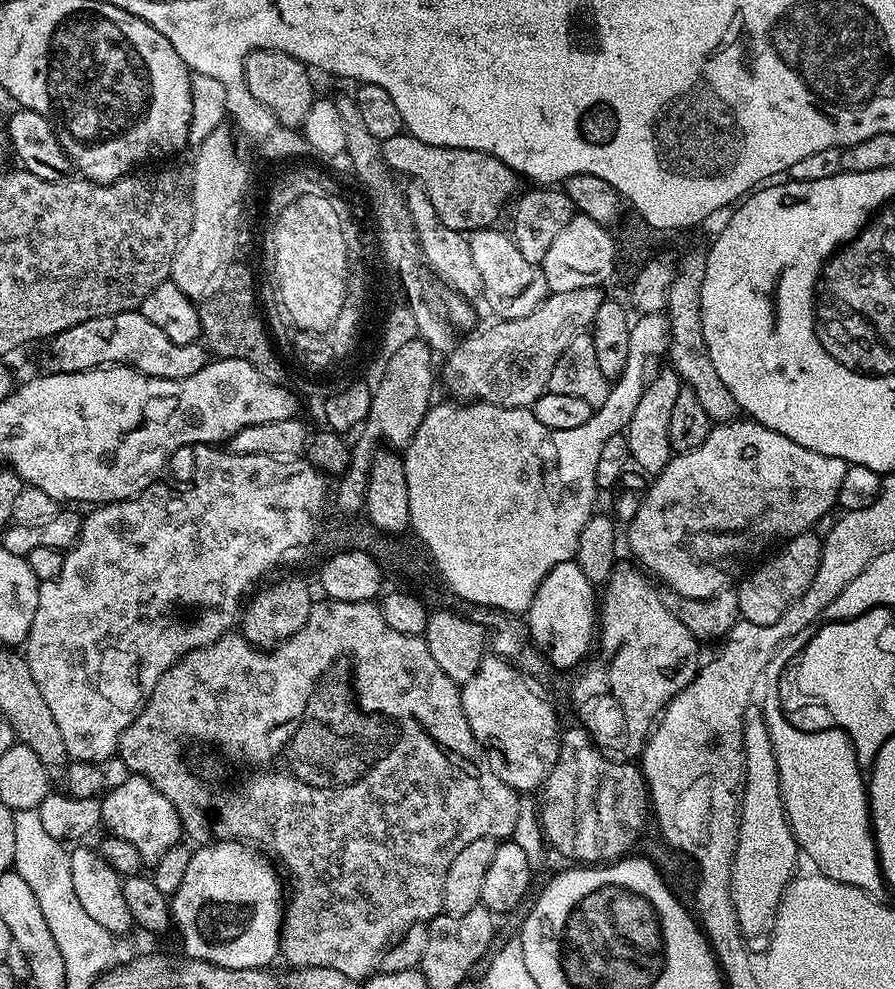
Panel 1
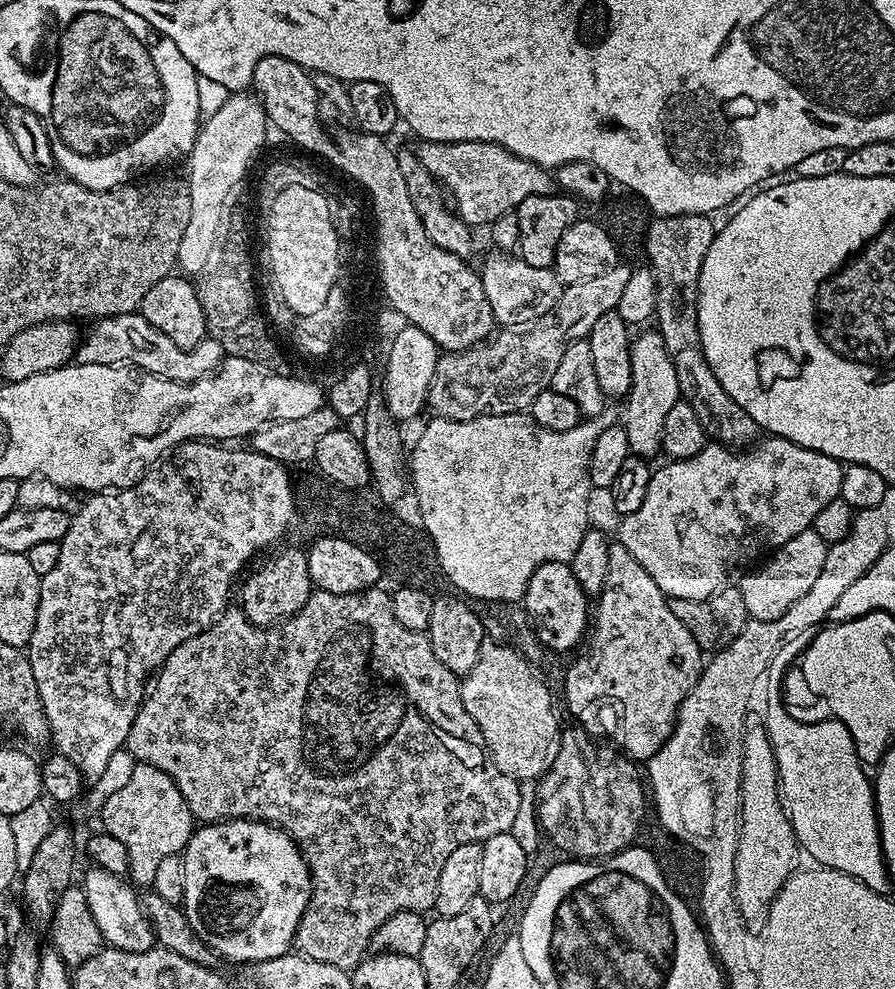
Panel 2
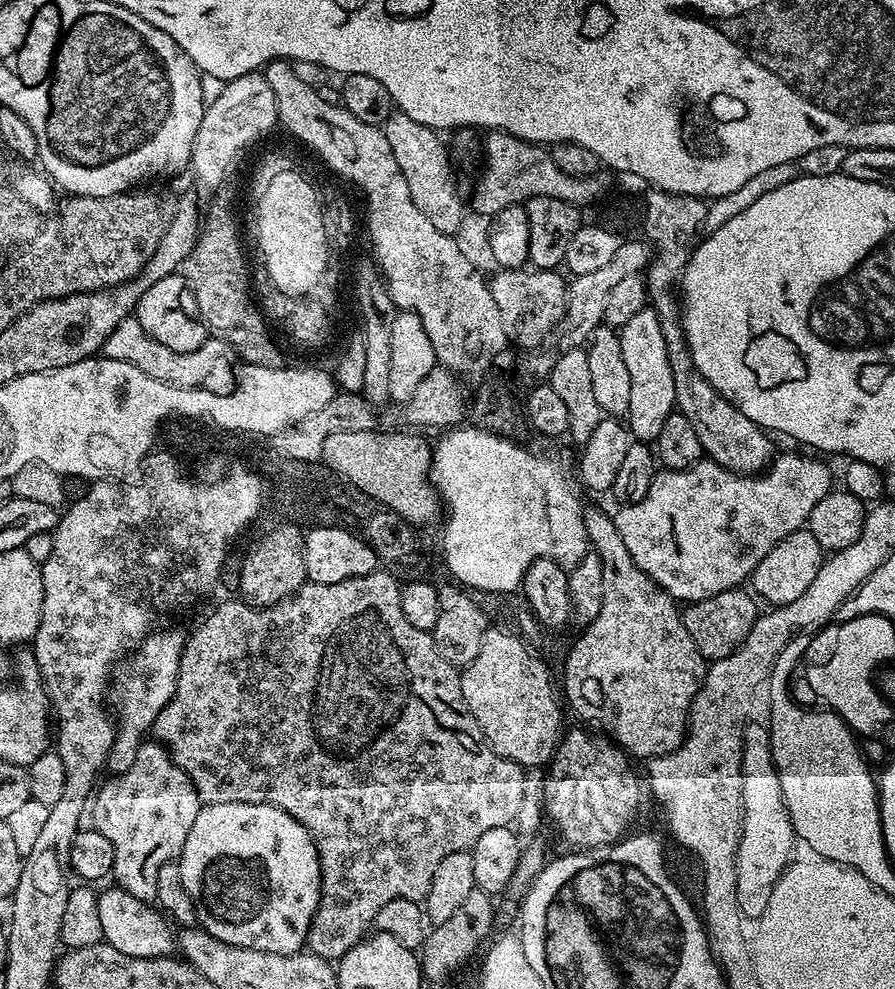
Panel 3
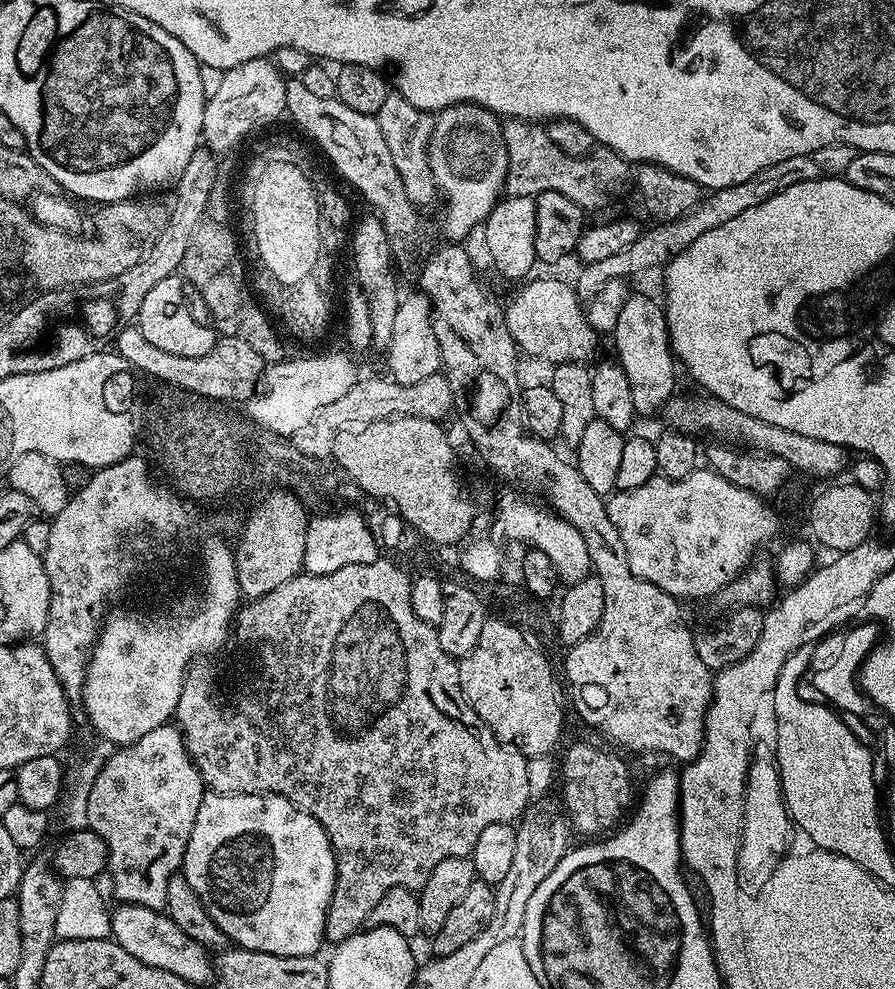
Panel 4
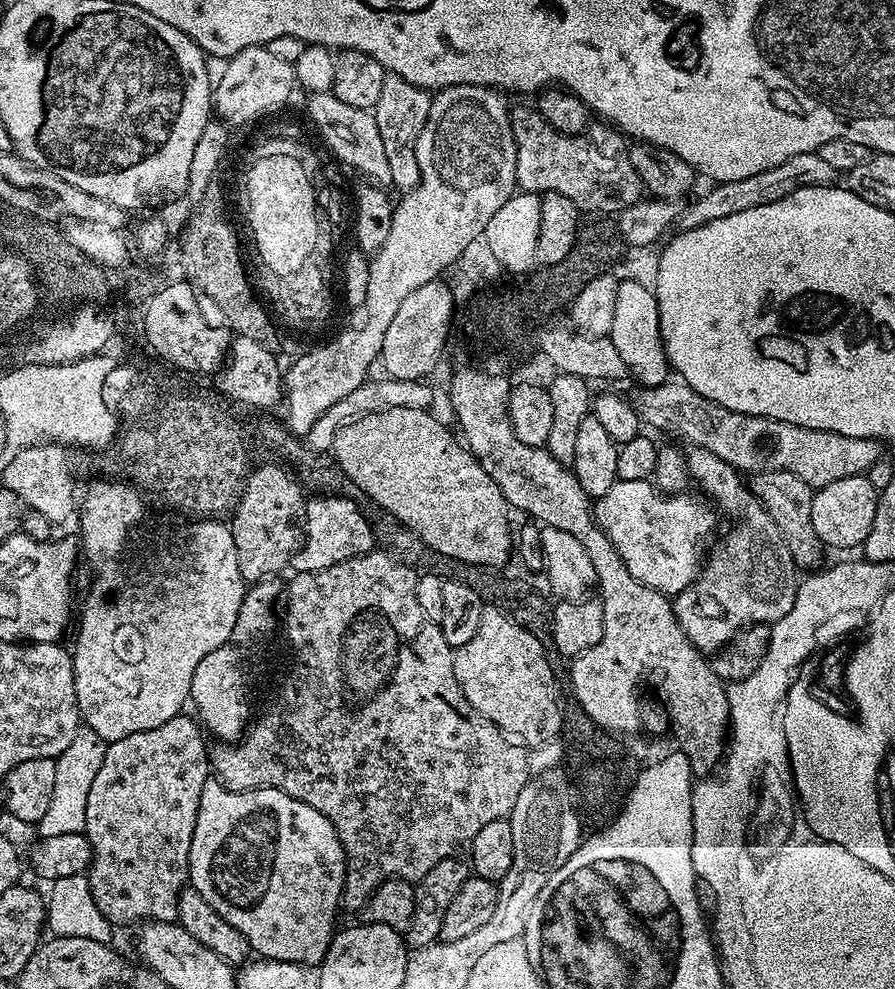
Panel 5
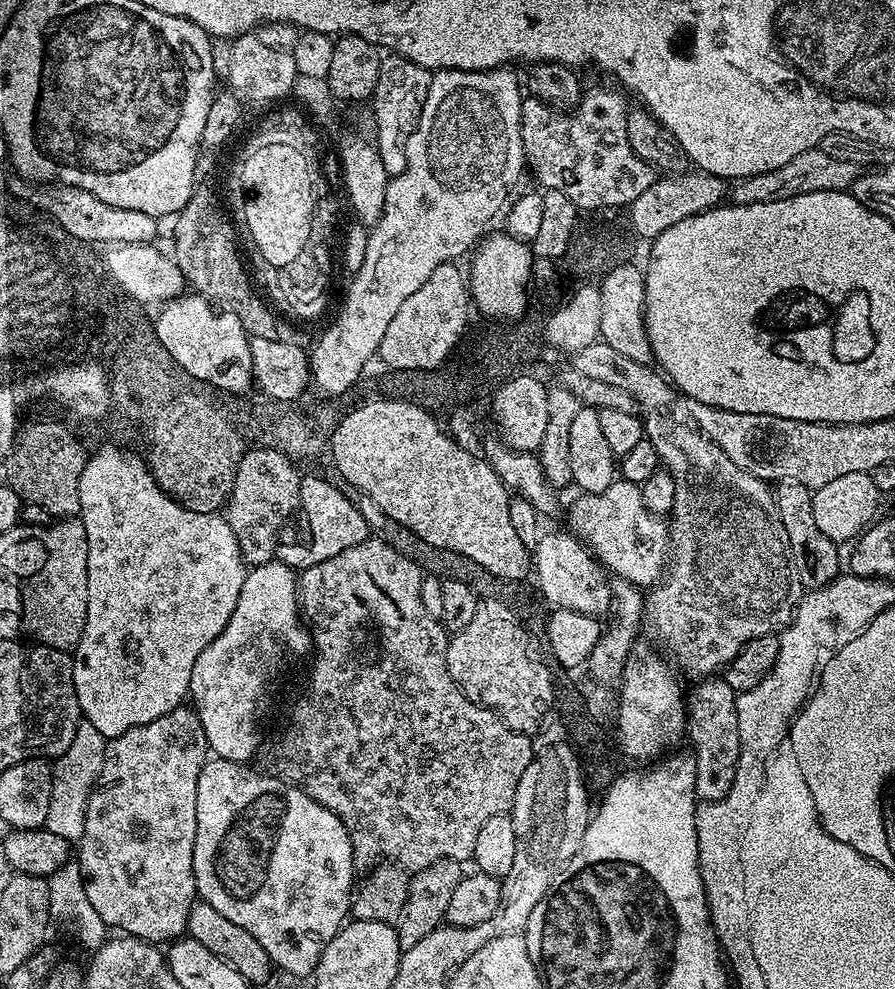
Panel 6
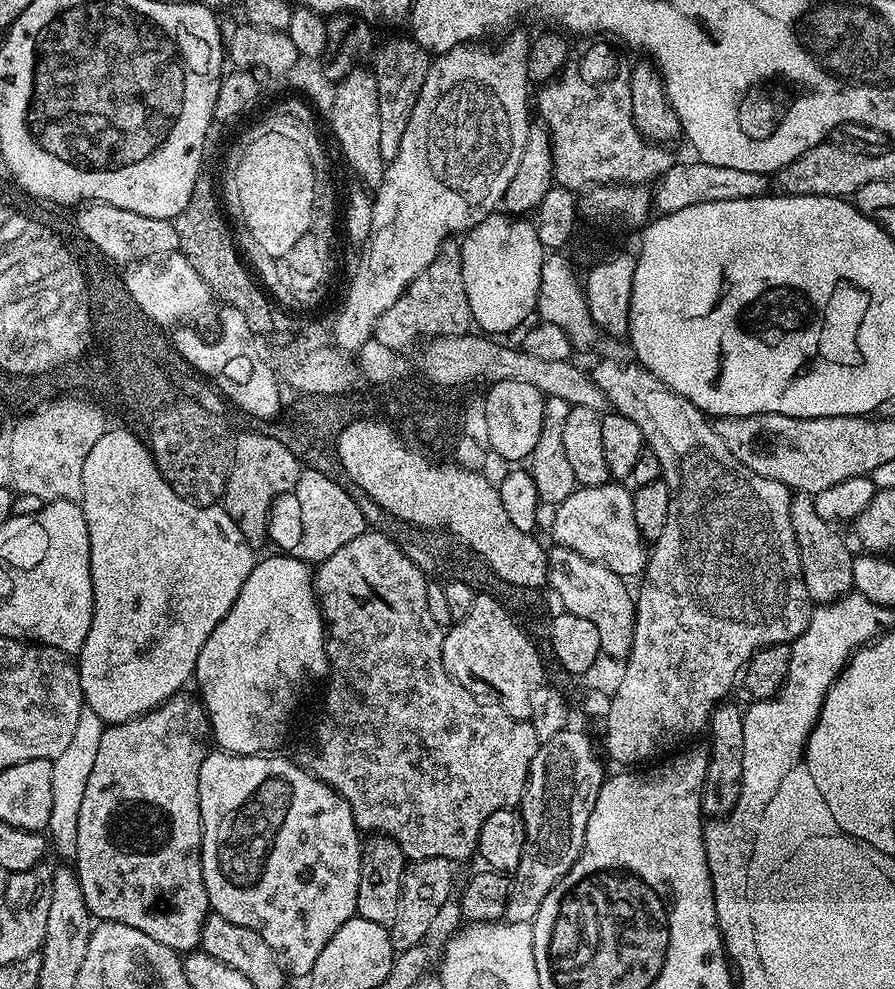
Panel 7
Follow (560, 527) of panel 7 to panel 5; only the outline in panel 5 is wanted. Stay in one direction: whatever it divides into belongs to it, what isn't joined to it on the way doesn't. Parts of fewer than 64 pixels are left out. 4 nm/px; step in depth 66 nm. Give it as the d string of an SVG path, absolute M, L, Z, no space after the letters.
M651 479L638 482L617 480L614 486L610 486L607 494L599 497L594 504L596 524L604 531L606 538L614 542L614 550L618 550L618 558L626 562L626 570L630 570L630 574L634 574L638 582L663 592L669 598L674 598L696 581L706 556L704 547L707 546L708 539L716 532L717 509L699 495L696 495L697 497L688 495L665 494Z

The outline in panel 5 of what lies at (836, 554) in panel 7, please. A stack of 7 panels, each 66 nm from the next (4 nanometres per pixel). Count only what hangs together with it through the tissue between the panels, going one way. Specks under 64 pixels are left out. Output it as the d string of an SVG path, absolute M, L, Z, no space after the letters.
M786 470L757 472L751 477L750 487L752 493L762 502L764 509L780 527L782 538L790 550L792 561L796 563L797 569L819 569L825 563L824 553L826 553L826 547L819 540L818 533L814 530L814 525L811 522L813 488L806 482L802 482L802 478L798 478L798 474L790 474Z

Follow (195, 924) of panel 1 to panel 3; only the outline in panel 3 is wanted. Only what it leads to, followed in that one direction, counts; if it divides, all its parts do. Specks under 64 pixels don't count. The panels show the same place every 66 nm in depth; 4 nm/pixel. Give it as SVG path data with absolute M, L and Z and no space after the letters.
M246 802L204 804L198 818L194 818L194 826L190 826L190 834L186 834L186 842L178 857L178 863L182 870L182 882L186 890L190 890L190 898L196 905L196 919L199 927L209 932L214 938L230 946L268 951L270 954L278 955L294 955L307 945L308 931L320 905L320 854L306 826L302 826L302 822L286 814L284 808L275 808L272 804L247 804Z

